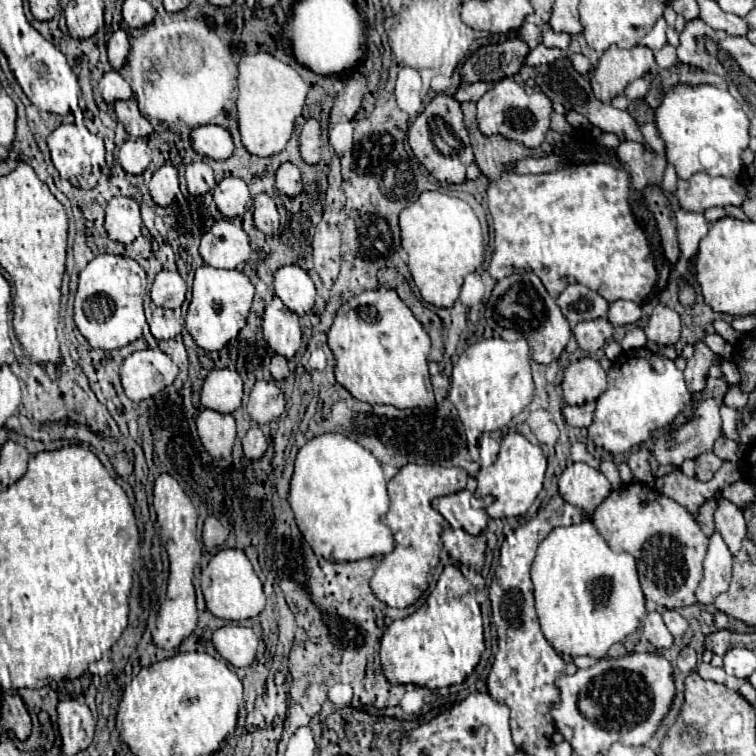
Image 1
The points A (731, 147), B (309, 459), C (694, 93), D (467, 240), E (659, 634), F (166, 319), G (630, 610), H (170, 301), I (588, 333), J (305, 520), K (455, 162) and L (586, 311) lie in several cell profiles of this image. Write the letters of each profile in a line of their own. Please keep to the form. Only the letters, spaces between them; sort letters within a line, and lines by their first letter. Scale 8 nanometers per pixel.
A C
B J
D
E
F
G
H
I
K
L

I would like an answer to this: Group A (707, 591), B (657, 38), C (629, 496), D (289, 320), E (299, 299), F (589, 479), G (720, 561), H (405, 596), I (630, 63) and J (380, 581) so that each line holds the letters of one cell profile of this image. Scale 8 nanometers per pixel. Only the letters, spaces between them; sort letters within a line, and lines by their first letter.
A G
B
C
D
E
F
H J
I

